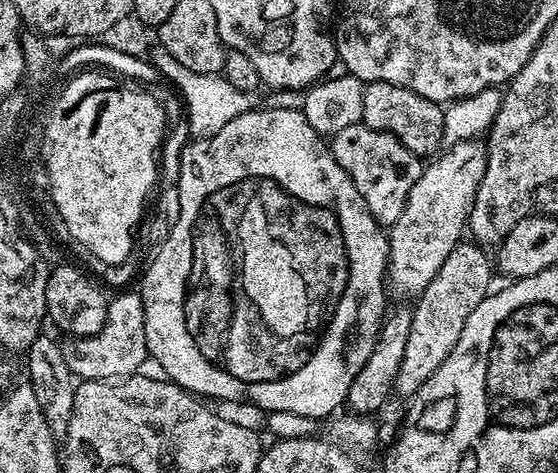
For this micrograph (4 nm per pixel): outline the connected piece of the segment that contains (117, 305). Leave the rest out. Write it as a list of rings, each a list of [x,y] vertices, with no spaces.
[[[123,290],[115,299],[111,298],[106,305],[106,320],[104,329],[92,337],[83,339],[67,338],[61,344],[64,361],[74,377],[82,381],[117,381],[125,379],[137,372],[142,362],[147,362],[148,352],[146,349],[146,334],[144,333],[144,307],[142,305],[142,296],[137,290]]]

